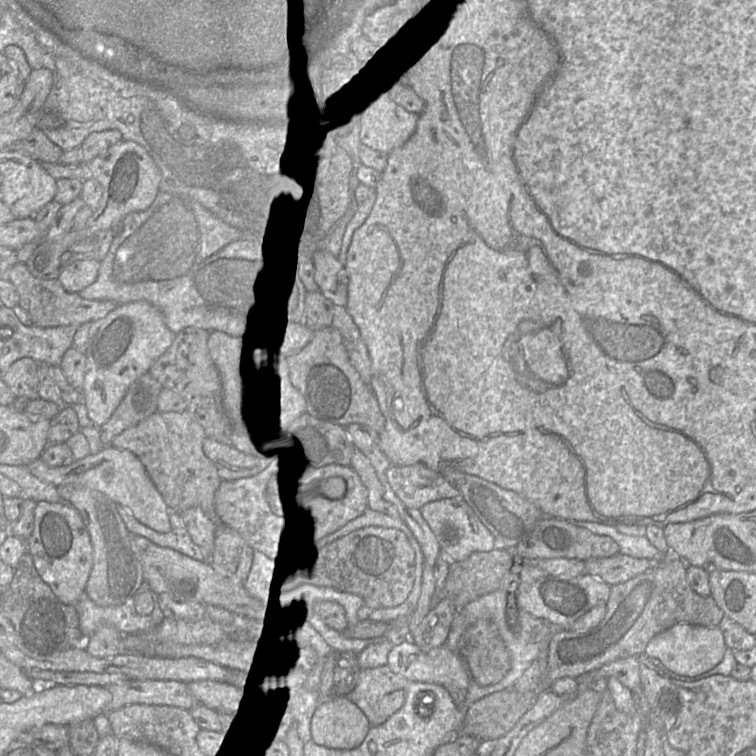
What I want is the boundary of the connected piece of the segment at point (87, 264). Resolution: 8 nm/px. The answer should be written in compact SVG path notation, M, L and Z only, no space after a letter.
M78 260L68 265L58 280L67 292L79 293L97 280L99 268L97 260Z

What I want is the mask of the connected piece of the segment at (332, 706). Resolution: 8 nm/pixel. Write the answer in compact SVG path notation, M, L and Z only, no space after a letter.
M335 698L320 705L311 720L310 739L329 750L352 750L365 739L370 724L348 698Z

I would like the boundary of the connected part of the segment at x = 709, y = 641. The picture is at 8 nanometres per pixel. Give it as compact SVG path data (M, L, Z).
M678 623L655 635L644 653L659 659L667 668L684 676L696 676L716 667L724 658L727 645L719 627Z

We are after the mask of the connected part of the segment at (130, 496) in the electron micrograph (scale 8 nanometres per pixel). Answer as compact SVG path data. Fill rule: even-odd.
M105 446L96 454L75 460L67 466L52 467L38 458L27 465L28 470L41 481L54 486L74 484L97 490L116 504L129 508L136 519L158 532L169 532L169 508L146 472L139 458L127 449Z

